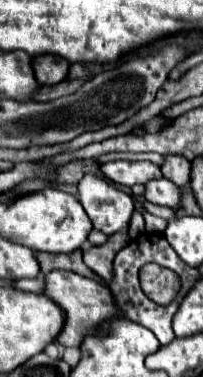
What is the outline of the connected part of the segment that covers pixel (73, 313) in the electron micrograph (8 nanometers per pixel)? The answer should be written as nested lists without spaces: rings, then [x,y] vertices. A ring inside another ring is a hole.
[[[67,271],[47,273],[43,295],[47,295],[53,303],[57,303],[65,313],[63,329],[57,335],[57,343],[61,343],[63,347],[79,347],[79,343],[85,335],[93,335],[97,331],[97,325],[101,325],[103,321],[113,319],[117,315],[117,307],[111,297],[111,291],[105,285],[101,285],[93,279],[81,277],[77,273],[67,273]]]

